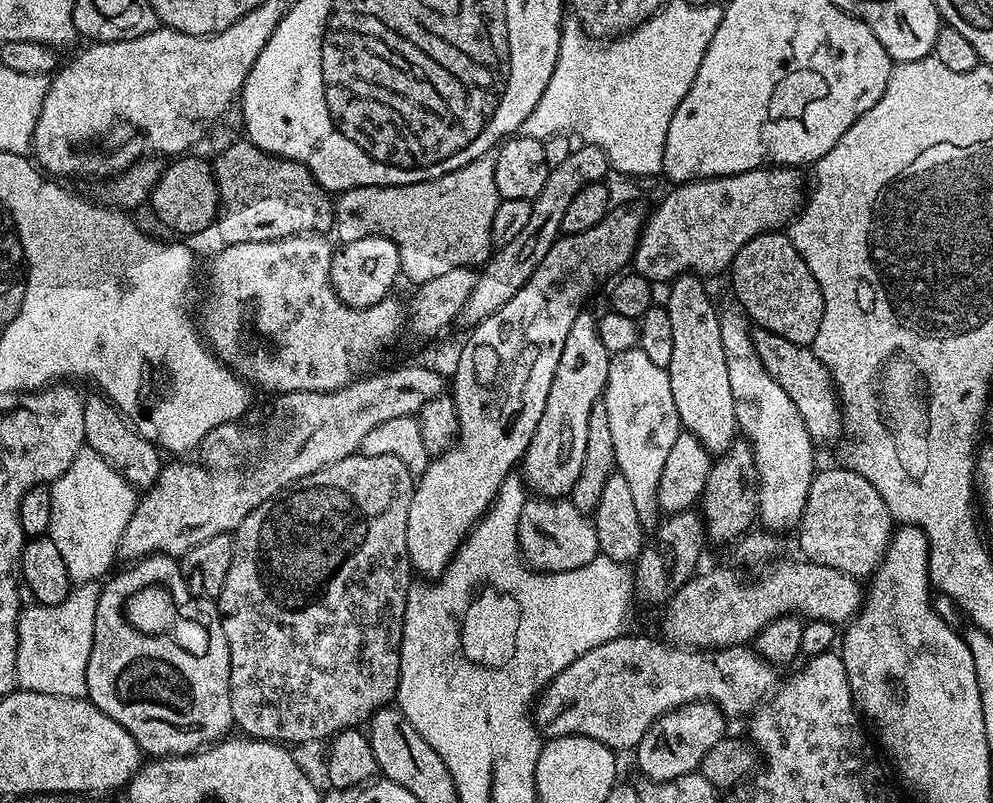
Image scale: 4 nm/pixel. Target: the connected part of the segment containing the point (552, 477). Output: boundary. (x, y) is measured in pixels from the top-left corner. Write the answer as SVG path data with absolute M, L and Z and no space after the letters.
M580 312L578 318L574 318L574 326L570 326L570 334L566 334L566 346L562 346L562 358L558 358L558 370L554 370L554 382L550 382L550 394L546 394L542 418L538 418L534 438L530 438L530 446L524 451L522 479L540 498L567 497L574 482L578 482L578 474L582 472L582 458L586 458L586 426L590 423L590 410L594 410L594 406L601 403L604 395L610 353L600 337L597 317L592 317L590 312Z

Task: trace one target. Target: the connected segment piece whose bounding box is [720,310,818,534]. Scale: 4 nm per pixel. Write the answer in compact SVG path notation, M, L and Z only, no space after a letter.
M735 311L720 312L720 329L726 371L730 373L730 390L734 393L736 426L754 454L759 523L768 527L765 529L781 534L787 528L795 529L804 512L810 482L818 471L817 449L806 430L806 422L802 422L802 414L798 414L798 406L790 402L790 394L786 394L786 390L766 374L766 366L762 366L762 358L758 358L758 350L754 350L749 319L743 311Z

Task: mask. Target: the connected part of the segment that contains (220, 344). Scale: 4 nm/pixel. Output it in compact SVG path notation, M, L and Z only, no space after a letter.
M303 232L297 236L287 236L277 240L266 242L238 242L237 244L224 244L221 252L212 256L208 264L208 297L204 300L204 324L202 320L202 335L209 348L216 353L216 357L223 364L228 365L241 380L257 389L265 388L271 394L283 394L285 392L333 392L339 388L345 388L353 380L363 377L366 370L373 367L372 360L376 360L396 339L400 331L406 328L406 308L399 304L395 298L389 298L378 302L369 308L351 308L338 298L334 286L330 282L330 262L334 251L334 244L327 235L318 232Z

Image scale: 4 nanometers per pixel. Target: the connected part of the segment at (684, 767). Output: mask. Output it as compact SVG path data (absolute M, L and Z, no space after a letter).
M696 700L670 710L655 720L646 734L642 734L642 742L638 742L634 749L636 764L647 779L655 781L673 780L682 774L695 772L702 758L706 758L707 751L726 735L724 723L724 711L711 700Z

